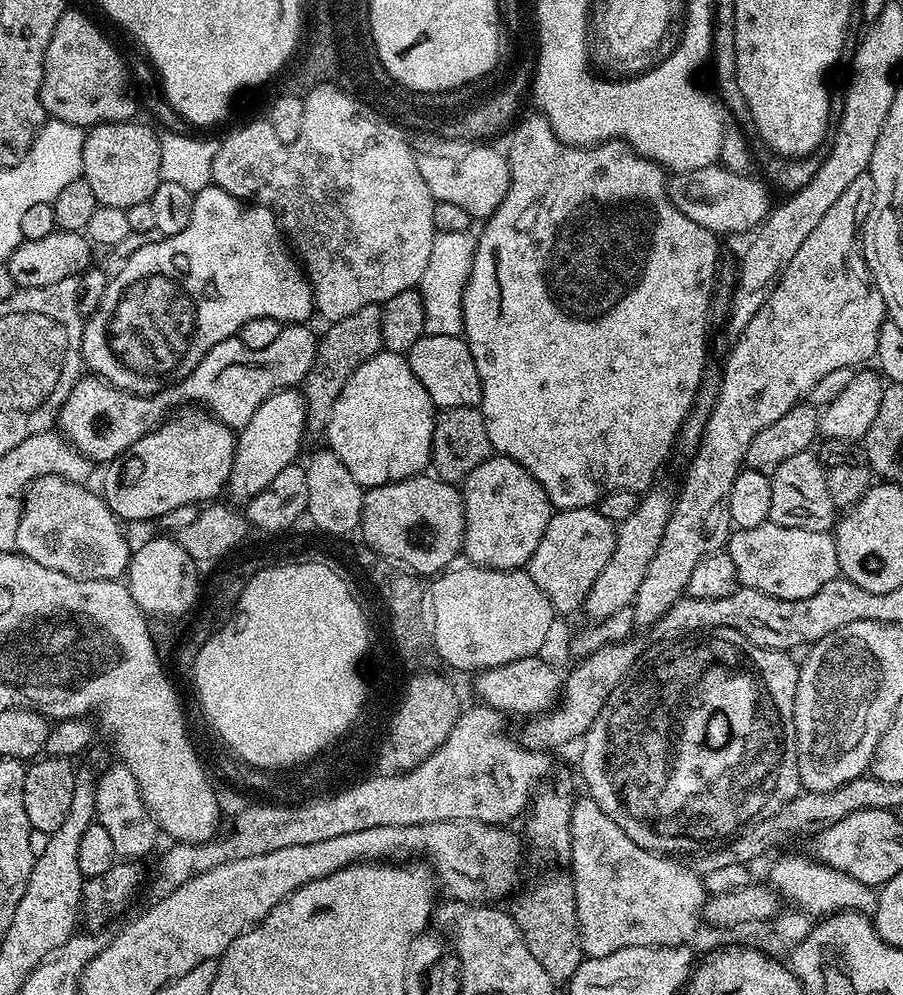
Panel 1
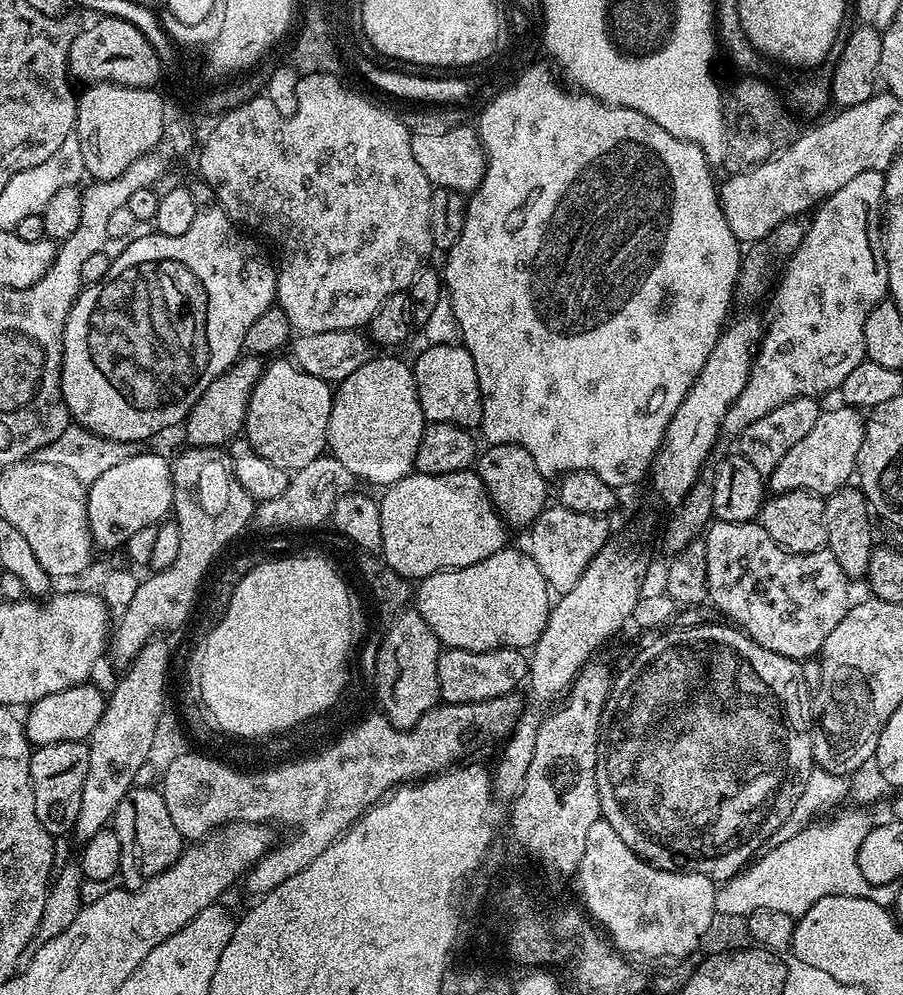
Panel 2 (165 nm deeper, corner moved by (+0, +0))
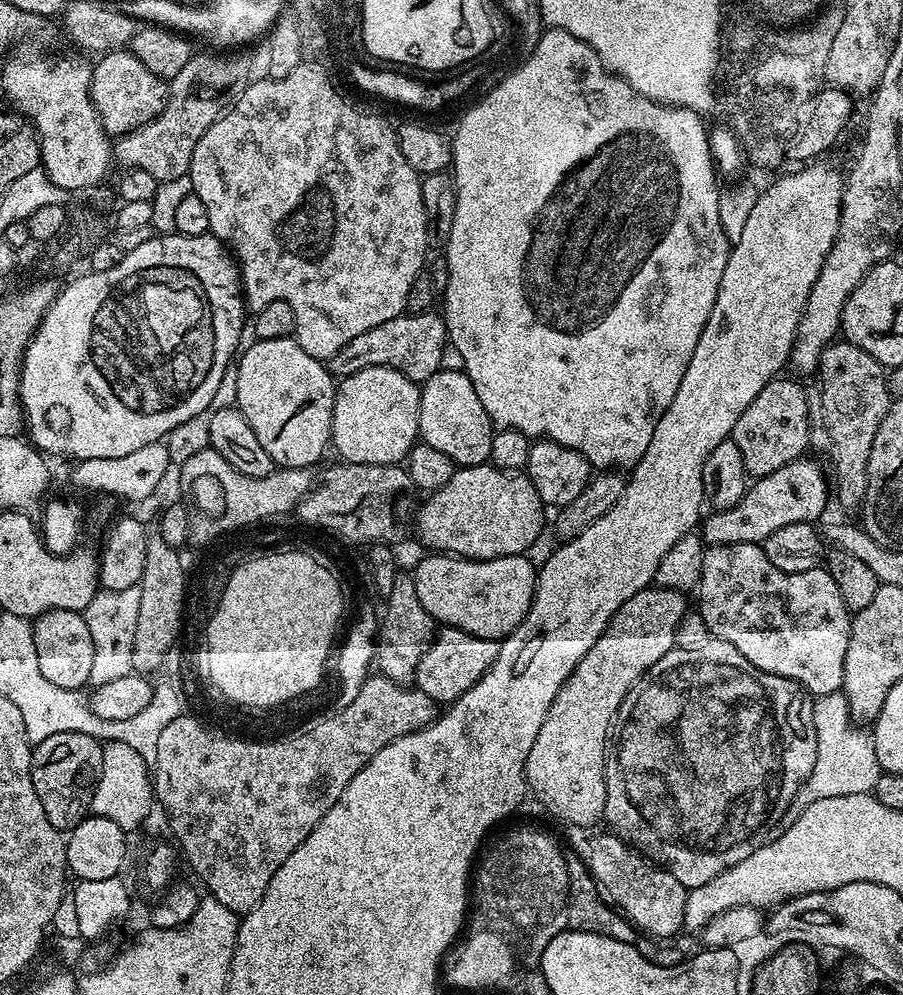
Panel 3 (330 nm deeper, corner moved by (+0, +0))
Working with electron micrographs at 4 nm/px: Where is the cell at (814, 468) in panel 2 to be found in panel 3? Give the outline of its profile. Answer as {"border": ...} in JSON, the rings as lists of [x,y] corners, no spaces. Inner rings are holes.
{"border":[[[801,458],[782,466],[782,470],[774,470],[774,474],[766,474],[759,477],[745,492],[740,501],[733,508],[727,508],[721,512],[713,511],[712,517],[705,519],[702,524],[702,539],[705,545],[713,544],[758,544],[763,545],[774,530],[782,530],[782,526],[794,524],[812,524],[824,512],[824,507],[830,500],[830,484],[824,481],[824,472],[809,458]]]}

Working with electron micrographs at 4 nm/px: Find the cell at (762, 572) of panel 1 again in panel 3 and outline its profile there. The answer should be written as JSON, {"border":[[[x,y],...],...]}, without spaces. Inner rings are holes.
{"border":[[[713,544],[704,553],[699,592],[698,611],[713,637],[730,642],[730,646],[734,646],[734,650],[738,650],[738,654],[753,666],[758,666],[758,670],[790,678],[813,697],[843,689],[844,659],[850,642],[852,616],[846,602],[842,602],[842,594],[838,594],[838,582],[834,582],[827,567],[787,572],[778,570],[778,566],[766,558],[761,545]]]}

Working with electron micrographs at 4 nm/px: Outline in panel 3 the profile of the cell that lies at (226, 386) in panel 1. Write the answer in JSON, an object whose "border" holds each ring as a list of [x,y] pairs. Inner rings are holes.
{"border":[[[429,310],[390,318],[390,322],[382,322],[382,326],[374,326],[374,330],[358,334],[358,338],[346,342],[346,346],[342,346],[342,350],[338,350],[338,354],[327,361],[328,371],[333,377],[343,378],[358,370],[382,366],[398,370],[398,374],[417,382],[429,380],[435,372],[440,371],[442,354],[449,347],[444,317],[437,313],[435,316],[434,313]]]}

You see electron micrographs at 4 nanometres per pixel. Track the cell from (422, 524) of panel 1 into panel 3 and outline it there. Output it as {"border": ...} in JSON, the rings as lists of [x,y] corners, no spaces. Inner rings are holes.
{"border":[[[491,462],[475,464],[469,468],[457,467],[456,472],[450,478],[450,482],[446,482],[446,486],[442,486],[437,492],[431,493],[425,500],[428,501],[415,509],[415,515],[420,519],[421,532],[424,534],[424,537],[421,539],[422,544],[436,554],[463,556],[465,560],[493,560],[503,556],[523,556],[529,551],[527,548],[544,532],[544,512],[546,513],[546,506],[542,502],[542,498],[538,498],[538,490],[534,490],[534,482],[530,482],[530,478],[523,471],[497,468]]]}

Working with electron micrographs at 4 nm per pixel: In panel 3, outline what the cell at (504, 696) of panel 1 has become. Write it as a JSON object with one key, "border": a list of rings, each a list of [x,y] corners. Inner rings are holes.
{"border":[[[441,627],[431,646],[422,654],[418,662],[418,670],[414,677],[415,687],[422,690],[437,705],[447,706],[457,700],[470,686],[474,686],[484,677],[486,670],[494,666],[494,658],[498,658],[499,640],[478,638],[474,634],[466,634],[457,628]]]}

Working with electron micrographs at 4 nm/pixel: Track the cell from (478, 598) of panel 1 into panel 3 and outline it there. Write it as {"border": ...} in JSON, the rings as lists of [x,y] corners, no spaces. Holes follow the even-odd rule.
{"border":[[[429,554],[427,563],[418,569],[418,602],[437,625],[501,641],[524,621],[536,593],[538,568],[528,559],[523,555],[465,560],[463,556]]]}

